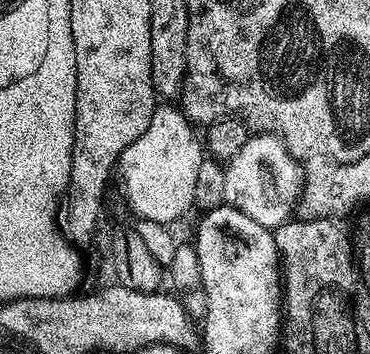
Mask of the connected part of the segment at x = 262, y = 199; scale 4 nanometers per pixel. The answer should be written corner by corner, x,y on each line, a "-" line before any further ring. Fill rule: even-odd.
259,132
228,161
224,200
226,205
250,216
256,223
274,230
292,217
291,210
300,201
304,187
304,167
290,153
283,138
272,132

